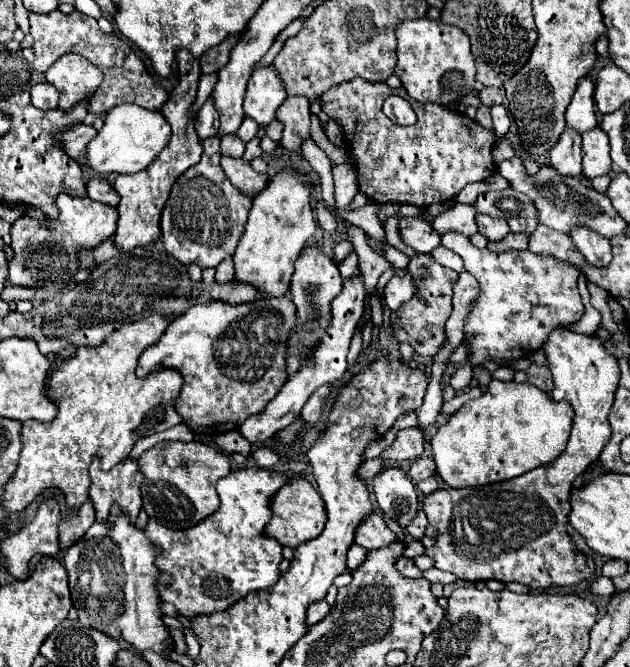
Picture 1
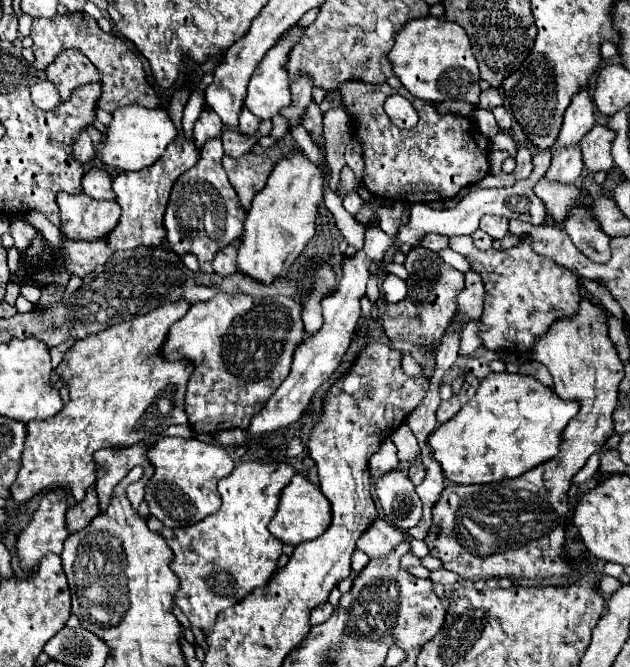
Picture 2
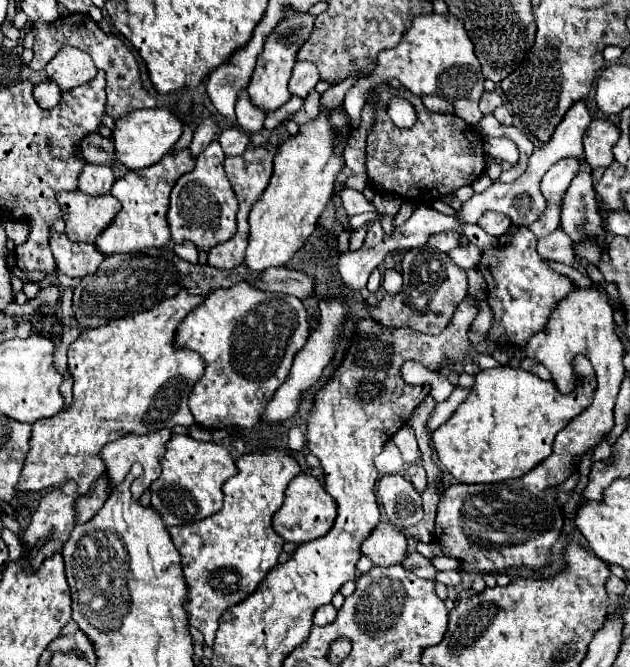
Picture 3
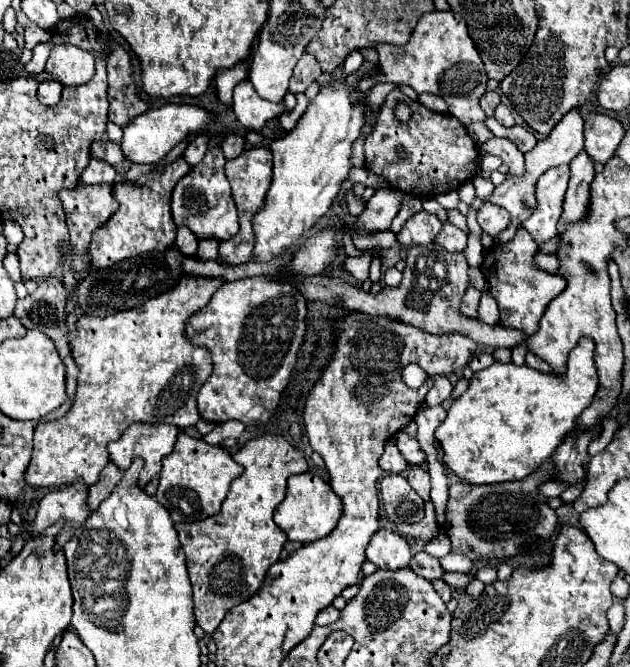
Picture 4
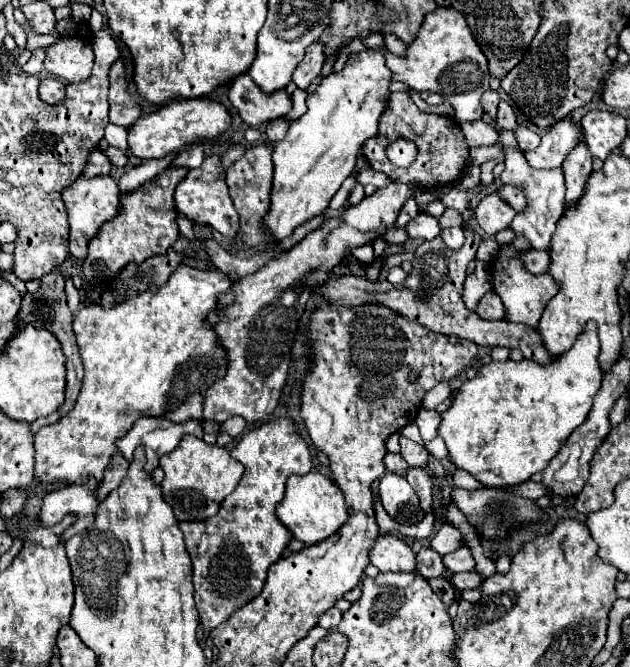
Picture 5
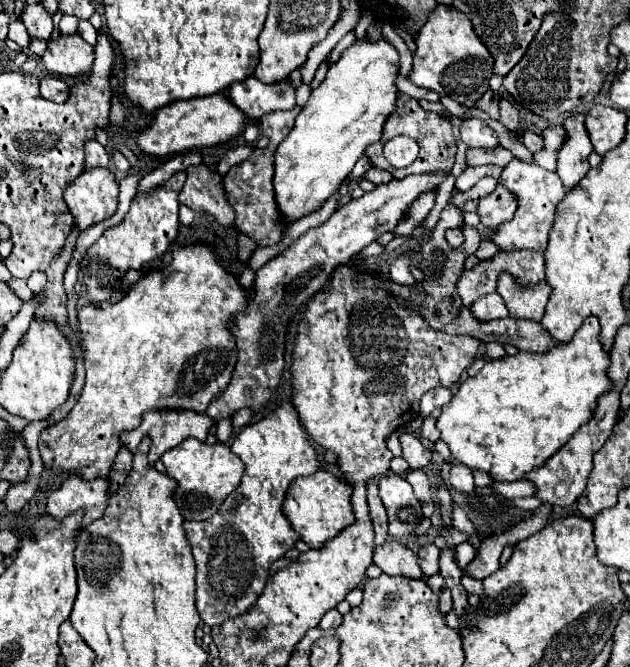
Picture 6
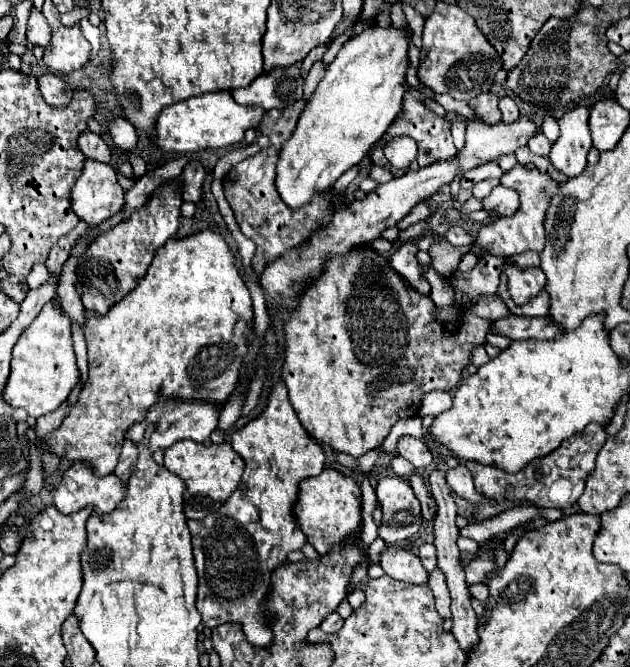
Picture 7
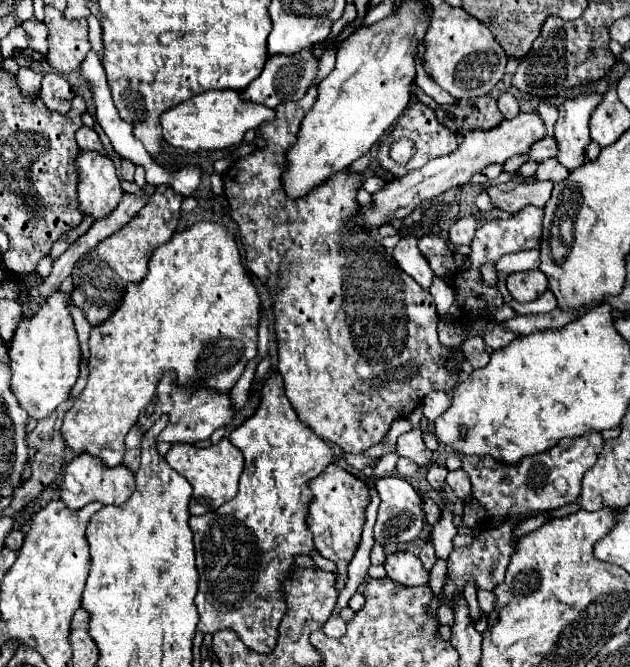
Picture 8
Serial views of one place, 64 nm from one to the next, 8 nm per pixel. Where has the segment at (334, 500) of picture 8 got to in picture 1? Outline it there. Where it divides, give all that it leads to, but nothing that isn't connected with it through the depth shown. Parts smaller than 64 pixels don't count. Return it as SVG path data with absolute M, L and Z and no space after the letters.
M290 478L270 500L270 510L272 510L272 518L264 526L264 536L278 540L282 546L296 548L298 544L316 538L326 524L324 502L318 490L312 488L312 484L304 478Z

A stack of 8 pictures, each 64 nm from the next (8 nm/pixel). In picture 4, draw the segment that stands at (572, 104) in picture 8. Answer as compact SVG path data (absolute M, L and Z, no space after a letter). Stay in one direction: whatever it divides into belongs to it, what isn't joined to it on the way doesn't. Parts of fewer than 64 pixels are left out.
M580 152L572 162L572 176L564 198L564 212L560 216L562 224L572 224L584 218L590 204L590 184L594 178L594 164L586 152Z

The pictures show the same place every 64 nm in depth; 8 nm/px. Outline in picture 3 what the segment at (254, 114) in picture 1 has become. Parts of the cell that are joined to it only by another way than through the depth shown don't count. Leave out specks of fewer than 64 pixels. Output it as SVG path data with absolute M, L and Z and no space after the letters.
M310 14L288 16L288 20L284 20L268 38L264 52L258 56L258 64L256 64L254 74L250 78L250 84L248 84L248 96L250 96L252 104L256 104L256 108L260 108L262 112L266 112L266 114L274 112L290 100L292 94L288 92L288 80L290 80L290 74L292 74L292 66L296 62L296 52L306 42L308 34L312 32L314 20L316 18L310 16Z

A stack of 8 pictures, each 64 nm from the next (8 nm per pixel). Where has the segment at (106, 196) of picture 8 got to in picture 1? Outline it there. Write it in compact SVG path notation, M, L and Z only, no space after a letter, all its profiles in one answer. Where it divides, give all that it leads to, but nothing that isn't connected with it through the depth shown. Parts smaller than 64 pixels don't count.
M60 194L56 204L60 210L56 220L50 220L48 216L44 216L44 220L40 222L30 216L20 216L12 224L10 248L12 248L14 256L8 258L8 282L10 284L22 286L22 288L44 288L48 292L64 292L68 288L68 284L74 282L74 274L80 270L80 260L78 260L80 250L94 250L116 232L116 224L118 224L118 210L116 208L94 202L90 198L72 198L68 194Z

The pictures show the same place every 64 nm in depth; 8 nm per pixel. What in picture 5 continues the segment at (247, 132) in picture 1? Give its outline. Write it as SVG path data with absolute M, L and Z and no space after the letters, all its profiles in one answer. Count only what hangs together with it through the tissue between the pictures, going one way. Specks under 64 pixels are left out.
M240 74L232 82L228 98L240 114L242 122L252 128L258 128L260 124L284 116L292 108L292 100L284 90L264 96L264 92L260 92L260 88L252 82L248 74Z

